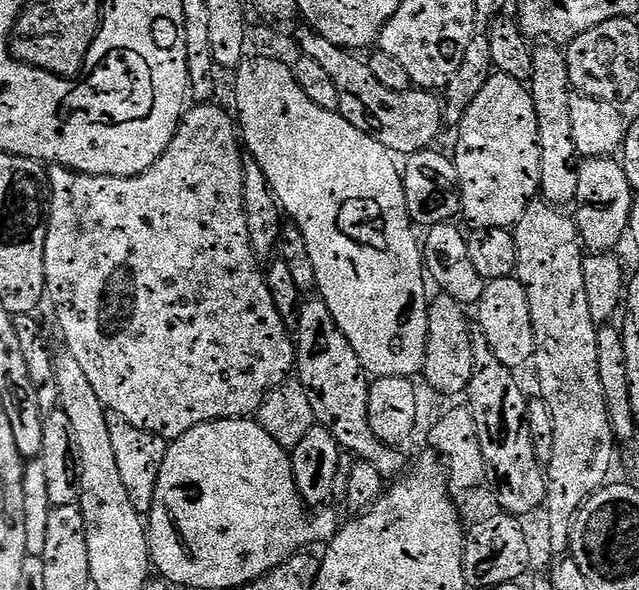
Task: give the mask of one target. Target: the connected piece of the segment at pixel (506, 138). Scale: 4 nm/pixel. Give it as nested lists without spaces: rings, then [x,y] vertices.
[[[493,72],[477,87],[465,108],[465,115],[457,126],[457,147],[451,150],[451,161],[457,170],[460,213],[465,213],[466,220],[473,222],[469,224],[474,227],[505,226],[525,209],[529,189],[535,186],[539,172],[537,117],[530,87],[522,79]]]

